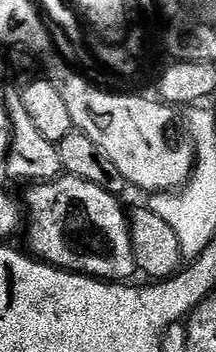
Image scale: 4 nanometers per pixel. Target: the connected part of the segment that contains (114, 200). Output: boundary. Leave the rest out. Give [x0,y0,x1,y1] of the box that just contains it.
[24,175,136,283]

